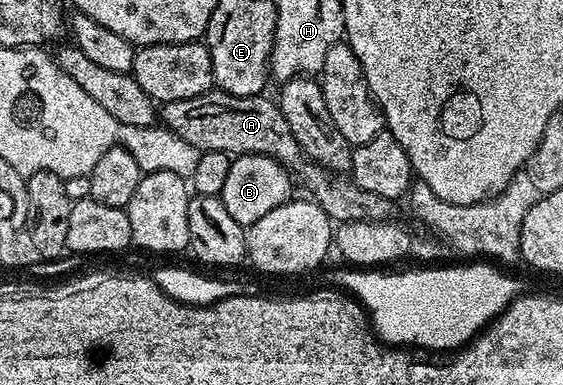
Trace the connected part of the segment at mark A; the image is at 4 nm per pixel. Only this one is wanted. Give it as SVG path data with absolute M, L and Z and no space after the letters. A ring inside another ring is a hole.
M211 90L196 98L162 104L160 120L165 128L184 138L184 142L192 142L199 153L227 152L231 158L248 154L274 157L283 168L293 173L297 183L299 180L310 191L307 192L309 199L322 207L331 221L384 224L395 219L395 201L368 190L360 190L353 179L336 179L335 173L308 159L300 142L296 142L296 134L292 134L292 126L288 126L288 118L284 118L277 103L271 97L269 100L266 94L233 96L227 92Z

